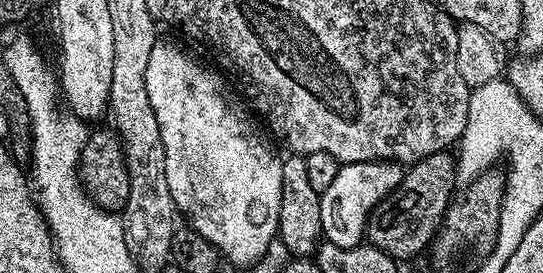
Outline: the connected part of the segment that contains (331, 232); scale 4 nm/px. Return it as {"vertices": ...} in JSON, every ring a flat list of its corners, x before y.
{"vertices":[[386,159,363,161,362,163,343,163,335,181,320,195,319,217,324,242,341,247,359,246,365,239,365,226,369,215,401,183,406,168]]}

